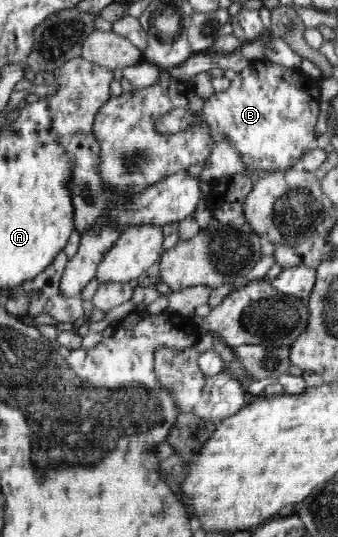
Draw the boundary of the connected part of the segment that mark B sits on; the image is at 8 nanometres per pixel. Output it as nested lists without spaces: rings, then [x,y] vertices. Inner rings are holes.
[[[263,59],[253,60],[230,82],[228,89],[215,92],[204,100],[199,115],[176,108],[161,115],[155,128],[159,134],[174,134],[205,122],[211,126],[211,147],[221,138],[229,138],[239,148],[243,171],[209,182],[205,201],[211,215],[219,221],[238,228],[246,227],[242,207],[254,183],[267,172],[291,169],[295,164],[300,166],[303,152],[315,139],[321,95],[319,86],[320,82],[303,73],[300,67],[290,69]]]

